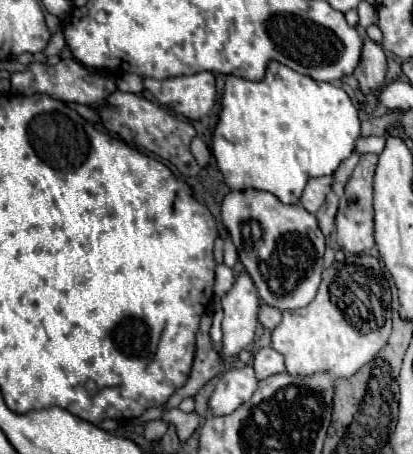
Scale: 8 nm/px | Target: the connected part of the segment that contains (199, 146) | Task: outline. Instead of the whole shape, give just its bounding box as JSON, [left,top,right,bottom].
[191,138,209,166]

